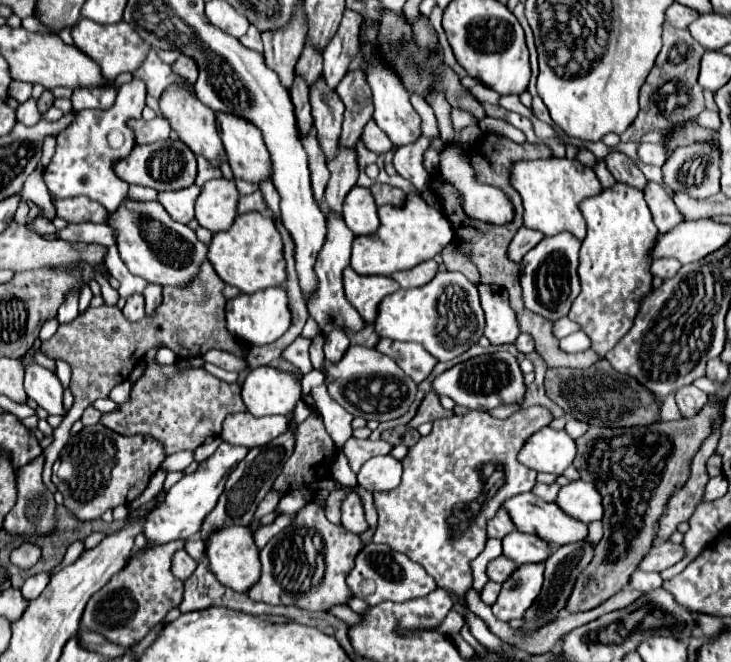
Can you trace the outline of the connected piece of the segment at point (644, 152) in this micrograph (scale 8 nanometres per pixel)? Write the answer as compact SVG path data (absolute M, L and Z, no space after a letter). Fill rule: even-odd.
M640 143L638 145L638 159L656 167L662 167L666 161L664 147L662 145L650 145L650 143Z

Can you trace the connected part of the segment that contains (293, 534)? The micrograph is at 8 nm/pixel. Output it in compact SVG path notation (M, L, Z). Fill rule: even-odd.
M308 503L298 511L294 525L286 527L282 535L276 535L260 551L262 579L248 591L248 597L268 605L284 603L316 613L328 613L336 605L346 605L352 599L346 577L364 545L366 543L360 539L360 535L346 531L342 525L332 525L322 507Z

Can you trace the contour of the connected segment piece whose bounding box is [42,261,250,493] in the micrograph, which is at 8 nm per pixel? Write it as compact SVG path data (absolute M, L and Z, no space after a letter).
M208 261L200 265L198 275L192 283L186 287L164 287L162 289L162 303L156 307L152 315L146 315L144 319L132 323L128 321L118 307L88 307L84 315L78 315L74 323L60 325L56 335L50 341L42 343L42 351L50 359L62 359L72 365L72 381L70 389L74 393L74 405L68 411L66 419L62 419L60 427L54 429L54 441L44 449L44 485L56 493L56 487L52 483L52 463L58 459L58 453L68 443L70 427L80 419L86 407L90 407L96 399L106 399L114 385L128 379L130 371L142 363L144 355L152 347L168 347L174 351L176 357L188 359L188 357L202 357L210 349L222 349L228 353L234 353L238 357L246 357L250 345L242 345L226 331L226 319L224 319L224 305L226 299L222 295L224 283L214 275L214 269Z

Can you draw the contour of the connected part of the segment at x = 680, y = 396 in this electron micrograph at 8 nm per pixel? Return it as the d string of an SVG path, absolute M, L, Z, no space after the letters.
M690 385L690 387L682 387L676 391L676 401L678 401L682 417L694 417L706 405L708 395L700 391L698 387Z

